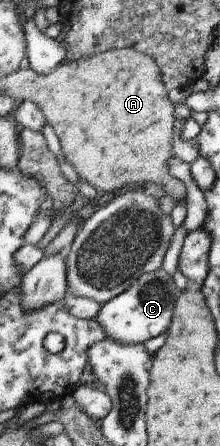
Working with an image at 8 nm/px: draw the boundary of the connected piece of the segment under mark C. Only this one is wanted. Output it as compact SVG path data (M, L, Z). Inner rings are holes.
M163 268L143 276L120 296L102 306L95 320L105 330L106 337L127 345L144 343L168 332L173 323L181 290Z

